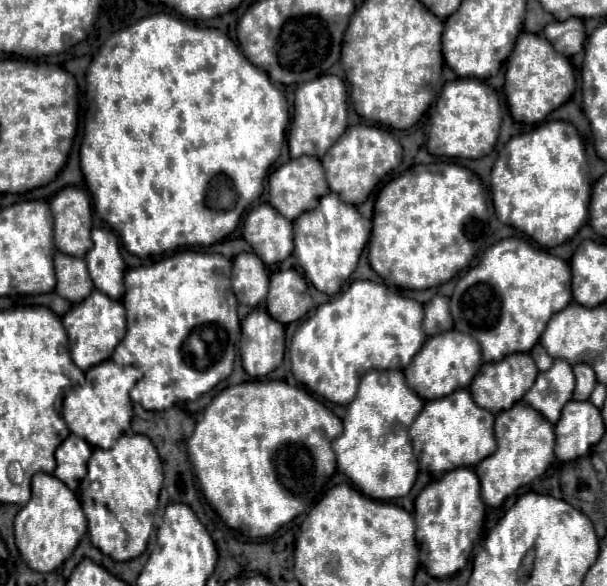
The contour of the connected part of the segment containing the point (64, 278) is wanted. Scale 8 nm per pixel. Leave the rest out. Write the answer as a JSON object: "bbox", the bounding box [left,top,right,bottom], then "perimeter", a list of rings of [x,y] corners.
{"bbox":[54,252,94,304],"perimeter":[[[56,252],[54,266],[56,266],[56,292],[62,298],[76,304],[94,290],[94,282],[82,258]]]}

